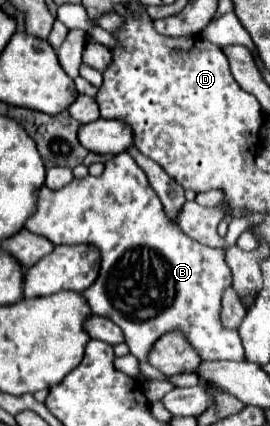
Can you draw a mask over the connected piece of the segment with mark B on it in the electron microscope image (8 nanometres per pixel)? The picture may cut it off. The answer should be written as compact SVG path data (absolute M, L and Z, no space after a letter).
M128 152L116 154L112 160L108 160L104 164L104 172L98 178L74 178L70 184L58 190L42 186L38 192L36 212L34 216L30 216L30 220L26 220L24 228L38 236L46 236L56 246L88 242L100 248L100 276L86 292L82 292L82 296L86 298L94 314L110 318L122 328L130 352L140 362L146 360L152 344L172 330L180 330L202 360L244 360L244 348L238 332L224 328L220 322L222 294L232 284L232 274L224 260L224 250L210 248L188 238L176 224L166 218L162 204L148 184L144 170Z

